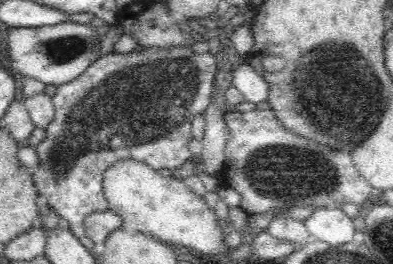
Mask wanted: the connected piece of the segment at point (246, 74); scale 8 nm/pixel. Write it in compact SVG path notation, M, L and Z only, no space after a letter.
M248 62L231 66L227 85L239 90L244 100L253 104L265 101L269 90L267 82L255 73Z

